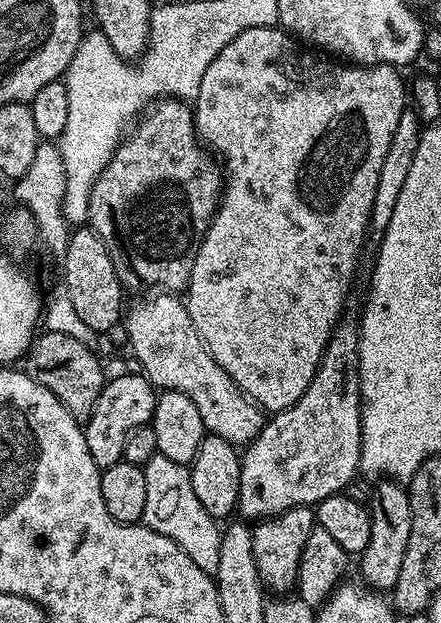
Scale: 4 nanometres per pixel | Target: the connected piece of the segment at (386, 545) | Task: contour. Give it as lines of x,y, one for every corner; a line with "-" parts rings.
383,478
371,492
369,511
371,514
371,529
369,530
369,546
358,553
359,572
362,583
368,588
387,594
394,589
397,574
401,574
401,562
405,562
405,550
409,546
409,530
413,528
409,498
406,487
390,478

